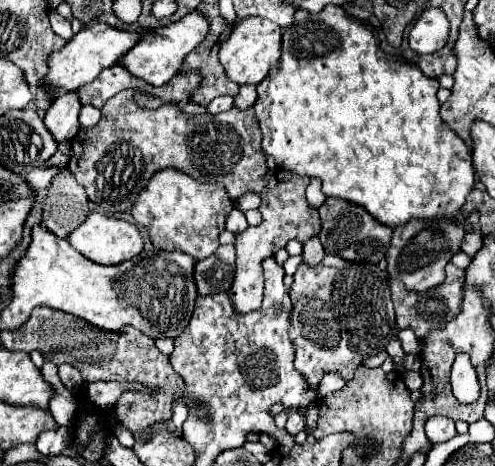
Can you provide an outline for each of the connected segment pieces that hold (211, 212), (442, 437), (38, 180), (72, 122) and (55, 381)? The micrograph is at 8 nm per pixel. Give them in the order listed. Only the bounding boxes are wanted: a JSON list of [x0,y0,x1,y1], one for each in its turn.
[[131,169,235,261],[425,417,457,445],[27,167,63,191],[45,93,81,143],[41,361,59,387]]

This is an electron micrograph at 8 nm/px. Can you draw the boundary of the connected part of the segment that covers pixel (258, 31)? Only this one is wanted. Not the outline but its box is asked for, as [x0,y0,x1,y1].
[219,17,281,85]

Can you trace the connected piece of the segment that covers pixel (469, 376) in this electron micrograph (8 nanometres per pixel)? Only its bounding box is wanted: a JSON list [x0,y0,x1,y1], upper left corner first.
[453,353,479,403]

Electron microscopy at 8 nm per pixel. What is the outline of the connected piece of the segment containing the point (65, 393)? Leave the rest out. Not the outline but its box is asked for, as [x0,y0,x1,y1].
[49,389,77,425]

